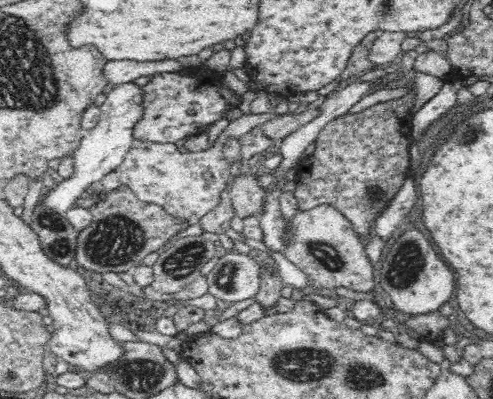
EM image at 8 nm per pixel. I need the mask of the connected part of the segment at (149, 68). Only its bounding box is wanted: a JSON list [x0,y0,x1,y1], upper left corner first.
[103,58,182,85]

